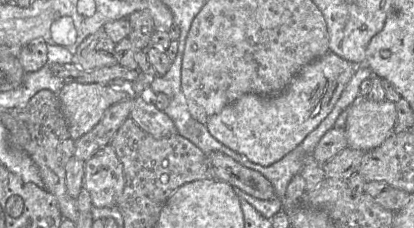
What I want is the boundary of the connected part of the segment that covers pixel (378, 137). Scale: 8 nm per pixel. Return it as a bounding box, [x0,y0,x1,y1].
[345,95,397,152]

